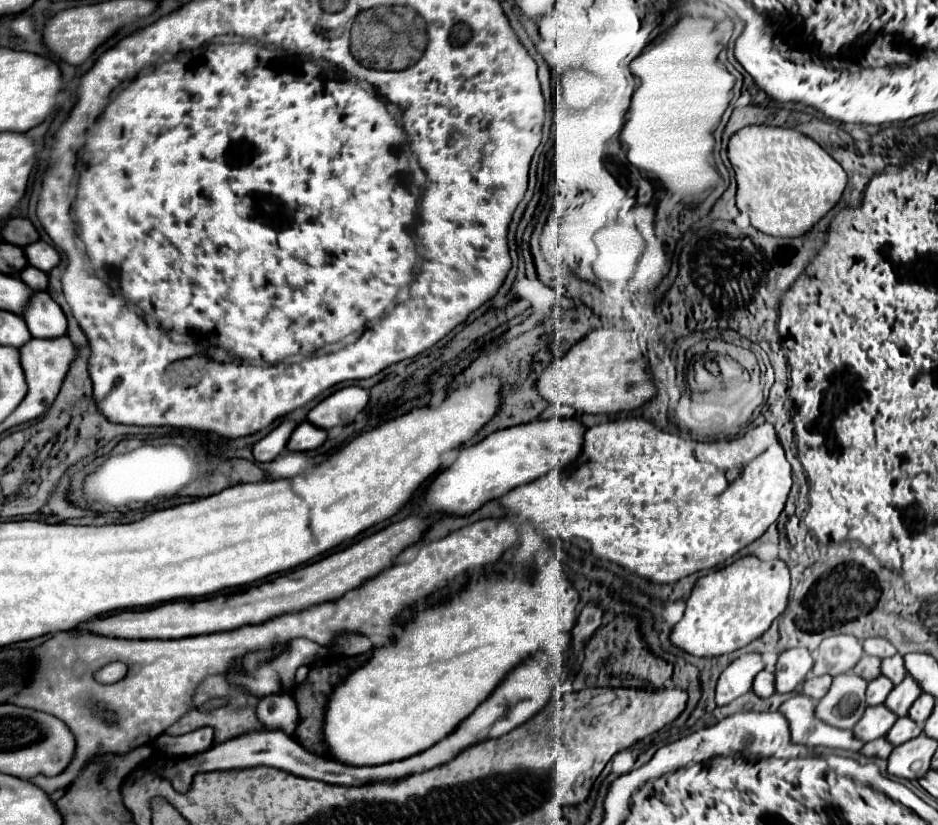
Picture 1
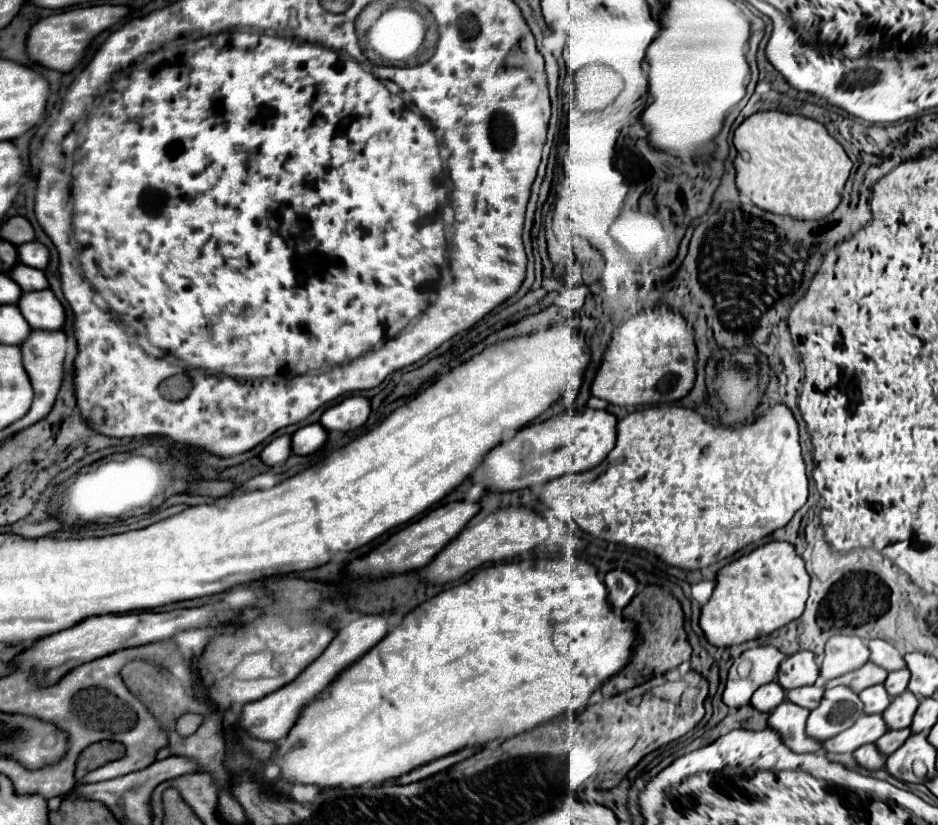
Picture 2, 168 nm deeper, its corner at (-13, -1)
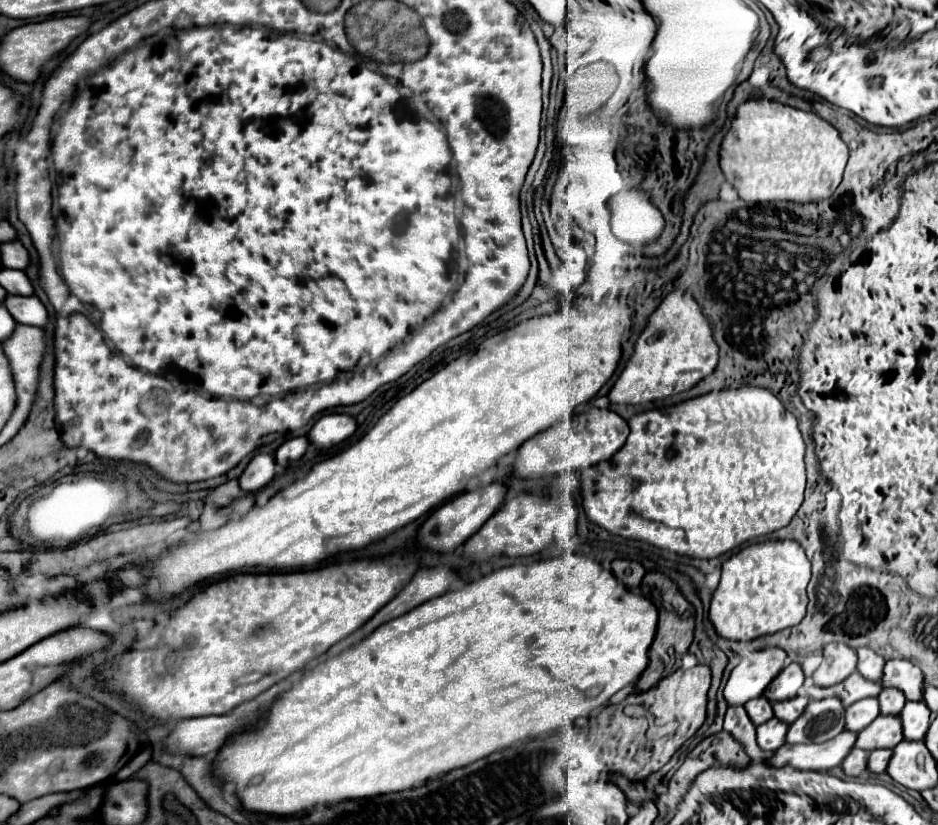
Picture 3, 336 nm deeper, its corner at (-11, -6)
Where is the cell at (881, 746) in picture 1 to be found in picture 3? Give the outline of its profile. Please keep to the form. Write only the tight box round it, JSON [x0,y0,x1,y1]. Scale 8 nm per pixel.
[842,749,868,777]

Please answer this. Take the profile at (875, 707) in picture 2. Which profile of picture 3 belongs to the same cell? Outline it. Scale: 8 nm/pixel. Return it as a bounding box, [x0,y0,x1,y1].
[846,697,880,731]

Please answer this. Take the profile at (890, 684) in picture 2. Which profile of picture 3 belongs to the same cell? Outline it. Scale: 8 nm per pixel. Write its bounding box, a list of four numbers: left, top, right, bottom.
[878,687,906,715]

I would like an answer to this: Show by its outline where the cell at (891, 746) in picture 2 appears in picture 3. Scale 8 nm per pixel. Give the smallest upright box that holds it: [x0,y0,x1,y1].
[868,749,892,773]

